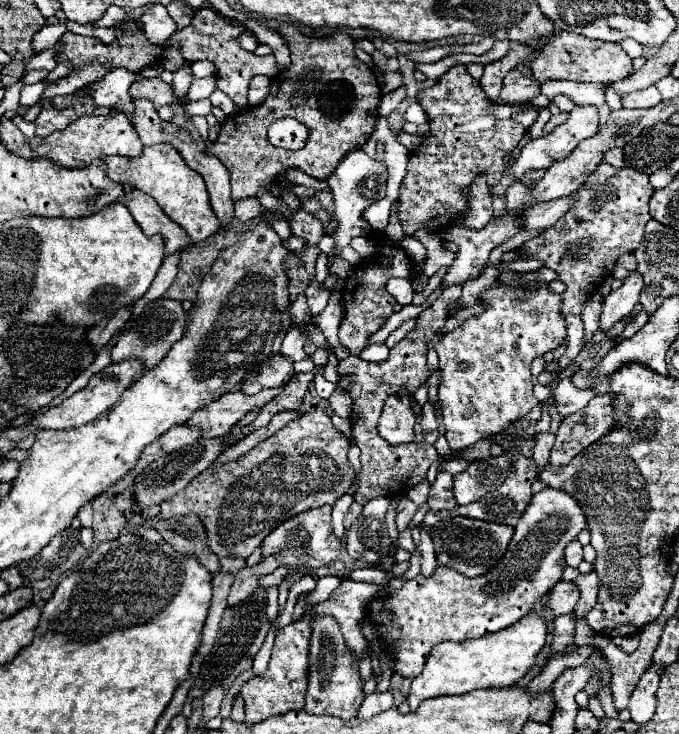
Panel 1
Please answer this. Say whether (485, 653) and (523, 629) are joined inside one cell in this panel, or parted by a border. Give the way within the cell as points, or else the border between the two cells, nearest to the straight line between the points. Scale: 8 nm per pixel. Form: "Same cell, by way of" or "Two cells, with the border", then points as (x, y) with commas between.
Same cell, by way of (502, 640)

